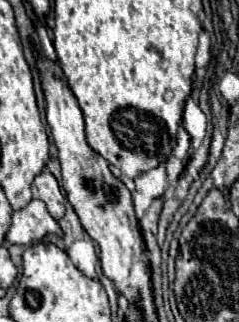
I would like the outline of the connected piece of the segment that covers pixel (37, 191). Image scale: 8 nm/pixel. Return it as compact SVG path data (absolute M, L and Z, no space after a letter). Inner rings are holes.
M47 168L33 180L31 192L33 192L33 198L45 202L49 214L55 220L63 218L63 214L65 214L65 198L63 198L63 194L59 190L59 184L57 184L55 176Z

